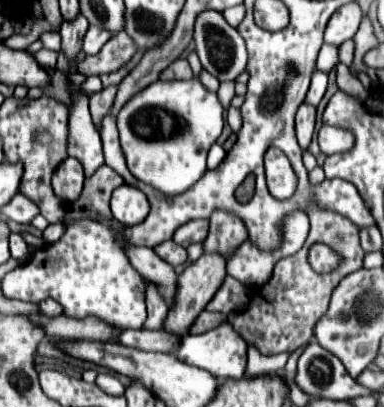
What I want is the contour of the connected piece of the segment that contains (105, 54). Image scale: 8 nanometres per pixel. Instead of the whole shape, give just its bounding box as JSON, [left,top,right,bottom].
[77,33,137,77]

